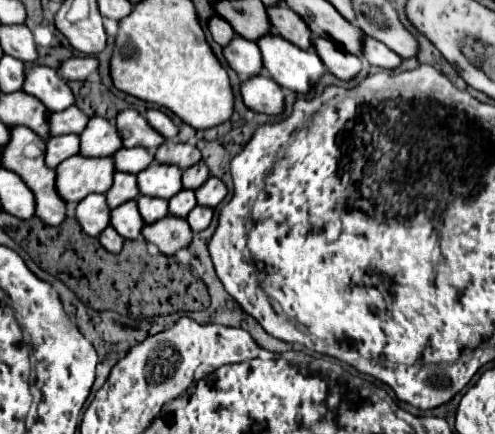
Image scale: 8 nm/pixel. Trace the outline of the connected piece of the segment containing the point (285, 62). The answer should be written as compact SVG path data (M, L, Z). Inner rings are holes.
M274 31L256 41L262 53L266 75L270 75L280 87L296 93L308 93L308 89L324 75L324 65L316 51L304 51Z

